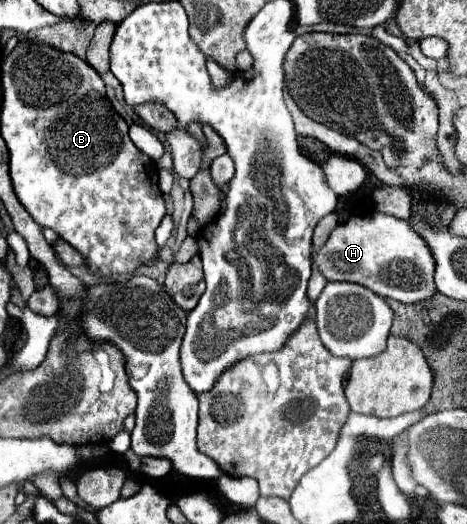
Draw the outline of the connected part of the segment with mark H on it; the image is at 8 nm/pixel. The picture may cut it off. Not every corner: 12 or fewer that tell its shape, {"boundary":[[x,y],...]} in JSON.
{"boundary":[[375,212],[339,224],[313,260],[327,280],[403,304],[437,294],[433,252]]}

